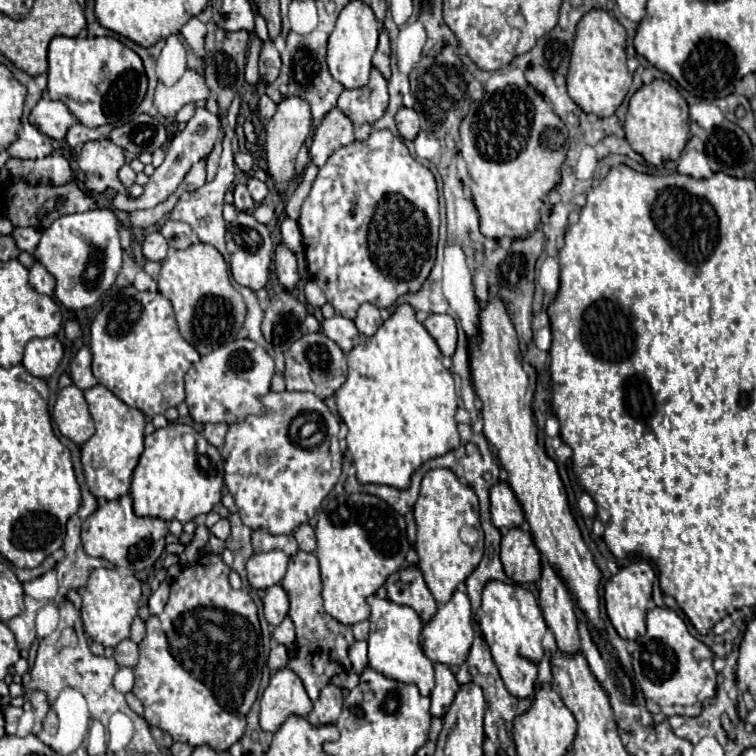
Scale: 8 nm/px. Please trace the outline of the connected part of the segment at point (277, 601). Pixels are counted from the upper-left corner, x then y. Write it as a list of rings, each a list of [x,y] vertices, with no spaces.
[[[280,585],[266,589],[264,593],[264,617],[272,625],[280,625],[282,619],[288,615],[288,595]]]

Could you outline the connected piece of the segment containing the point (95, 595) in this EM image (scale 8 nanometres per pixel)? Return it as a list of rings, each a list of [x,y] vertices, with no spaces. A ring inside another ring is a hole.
[[[116,569],[92,571],[88,585],[82,589],[82,623],[92,641],[104,647],[116,647],[122,639],[130,637],[130,625],[138,613],[140,581],[136,577],[122,577]]]

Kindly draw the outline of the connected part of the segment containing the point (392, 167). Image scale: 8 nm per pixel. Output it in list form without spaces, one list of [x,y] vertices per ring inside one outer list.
[[[388,129],[372,131],[366,141],[354,141],[354,143],[334,151],[332,157],[328,159],[328,163],[324,167],[320,167],[320,173],[318,173],[318,177],[312,183],[310,195],[306,197],[306,201],[302,205],[302,213],[300,213],[298,223],[300,223],[300,229],[302,229],[302,243],[304,243],[304,253],[306,253],[306,261],[308,261],[310,279],[324,291],[328,303],[336,309],[336,315],[342,315],[342,317],[348,317],[348,319],[356,319],[358,307],[362,303],[372,303],[376,307],[388,309],[398,297],[402,297],[406,293],[420,291],[422,283],[430,275],[430,269],[432,269],[434,259],[436,259],[438,225],[440,225],[440,221],[438,221],[438,189],[436,189],[436,181],[434,181],[434,175],[408,153],[408,149],[402,143],[402,139],[392,135]]]

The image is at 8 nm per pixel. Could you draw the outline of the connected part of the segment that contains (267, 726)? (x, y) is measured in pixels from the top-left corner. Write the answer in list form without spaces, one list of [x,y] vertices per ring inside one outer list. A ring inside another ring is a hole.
[[[288,667],[272,673],[270,685],[266,687],[266,691],[264,691],[264,695],[262,695],[262,701],[260,701],[260,727],[262,727],[262,731],[276,733],[276,731],[280,729],[280,725],[282,725],[290,715],[306,717],[310,711],[312,711],[312,701],[310,701],[308,693],[304,691],[304,685],[302,685],[300,677],[298,677],[296,673],[292,673]]]

